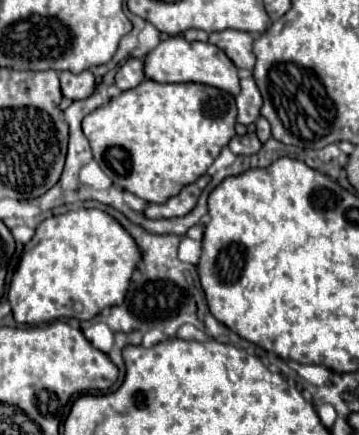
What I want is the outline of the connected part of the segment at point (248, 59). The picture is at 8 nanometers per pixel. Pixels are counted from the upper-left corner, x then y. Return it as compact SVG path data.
M222 30L222 32L212 32L210 42L226 52L226 56L238 66L252 70L254 68L254 54L252 54L252 34L248 32L238 32L238 30Z

